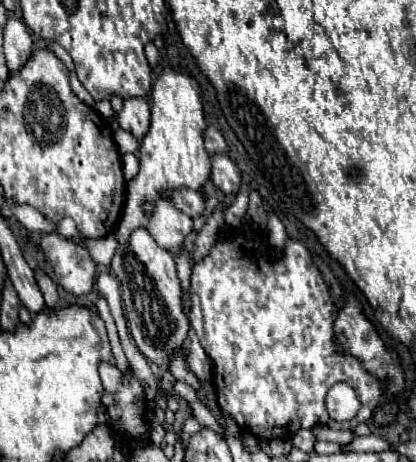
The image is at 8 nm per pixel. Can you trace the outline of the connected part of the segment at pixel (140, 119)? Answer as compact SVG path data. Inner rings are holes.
M125 99L117 121L121 129L129 131L137 141L141 141L145 131L149 131L149 115L149 103L145 99Z

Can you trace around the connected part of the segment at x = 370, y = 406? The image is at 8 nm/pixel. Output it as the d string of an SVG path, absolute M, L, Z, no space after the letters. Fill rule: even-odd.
M245 235L225 237L225 239L219 239L219 241L213 245L213 249L209 251L209 255L207 255L201 263L197 263L197 265L193 267L193 275L191 275L191 315L189 315L191 327L195 329L195 333L197 333L199 341L201 341L201 345L203 345L205 353L207 353L207 355L213 359L213 363L215 363L215 369L213 369L213 385L215 385L215 389L217 389L217 403L219 403L219 407L221 407L223 413L227 413L229 417L235 419L235 423L239 425L239 429L241 429L243 433L251 433L251 435L255 435L255 437L265 437L265 439L273 439L273 437L291 439L299 429L313 429L313 427L319 425L319 423L323 423L323 425L327 425L327 427L331 427L331 429L355 429L357 425L367 423L367 421L371 419L371 413L373 413L373 409L377 407L377 403L379 403L379 399L381 399L379 381L377 381L375 377L371 377L369 373L365 373L365 369L361 367L361 363L359 363L357 359L353 359L353 357L349 357L349 355L337 355L337 349L335 349L335 343L333 343L333 317L335 317L335 313L337 313L337 309L335 309L335 305L333 305L333 301L331 301L331 297L329 297L329 289L327 289L327 285L325 285L321 273L319 273L317 267L313 265L311 253L309 253L307 247L305 247L303 243L299 243L299 241L287 241L287 243L285 243L285 249L283 249L283 255L281 255L279 259L271 261L271 259L267 257L267 251L265 251L263 241L259 241L259 239L255 239L255 237L247 239ZM339 381L349 383L349 385L355 389L355 393L357 393L357 397L359 397L359 401L361 401L359 413L357 413L351 421L345 421L345 423L333 421L333 419L329 417L327 409L325 409L325 395L327 395L327 391L329 391L335 383L339 383Z

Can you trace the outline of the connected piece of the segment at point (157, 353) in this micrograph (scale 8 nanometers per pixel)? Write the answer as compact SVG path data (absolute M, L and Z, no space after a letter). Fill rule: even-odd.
M139 227L129 235L125 245L119 245L111 269L121 283L121 295L127 309L129 333L135 339L139 351L147 361L167 365L169 355L183 347L189 333L189 319L181 307L181 283L175 271L175 259L171 251L165 251L155 243L147 229Z

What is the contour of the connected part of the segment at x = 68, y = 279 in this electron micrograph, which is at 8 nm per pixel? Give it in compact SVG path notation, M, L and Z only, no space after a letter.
M57 231L41 233L39 249L51 263L59 283L73 295L87 295L95 283L97 263L91 259L83 241L63 237Z

